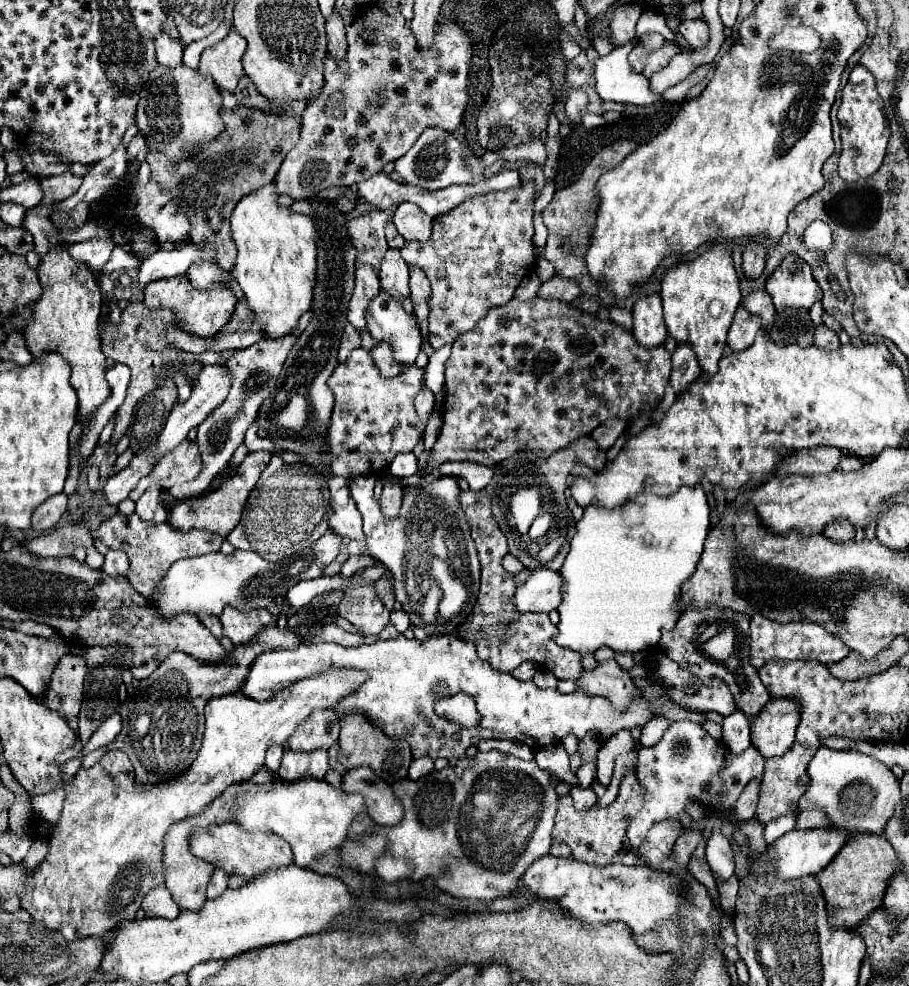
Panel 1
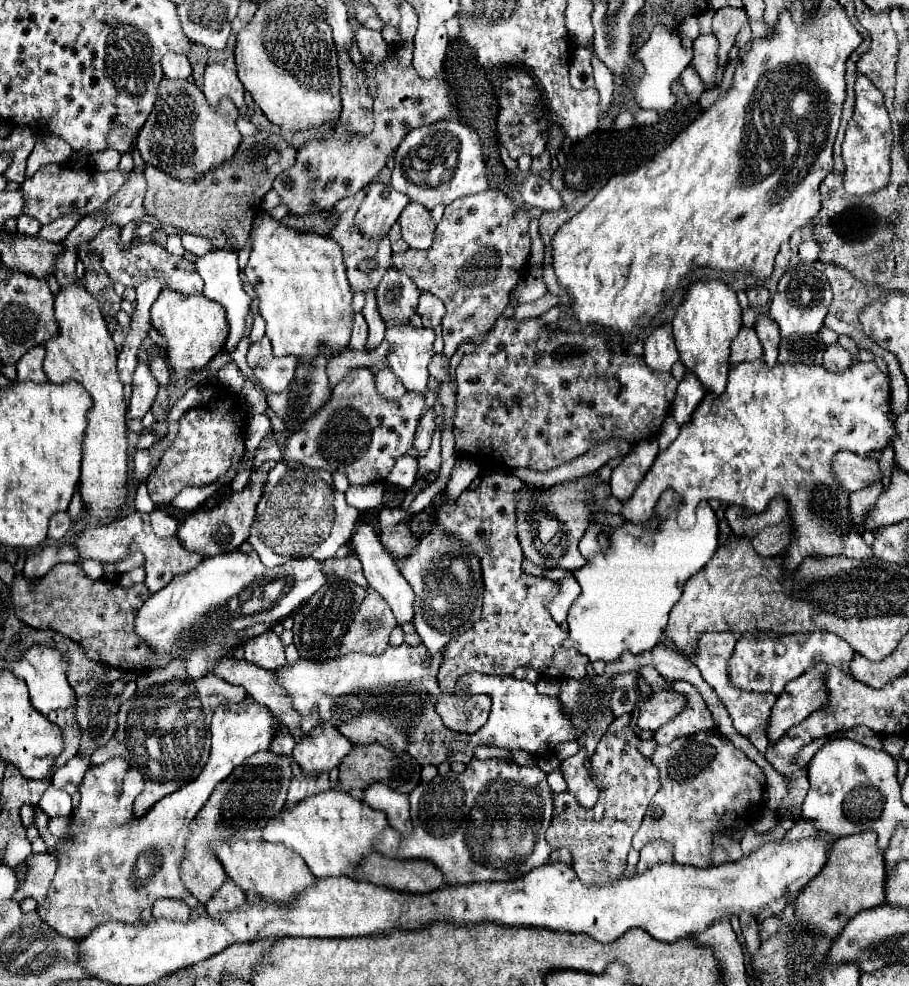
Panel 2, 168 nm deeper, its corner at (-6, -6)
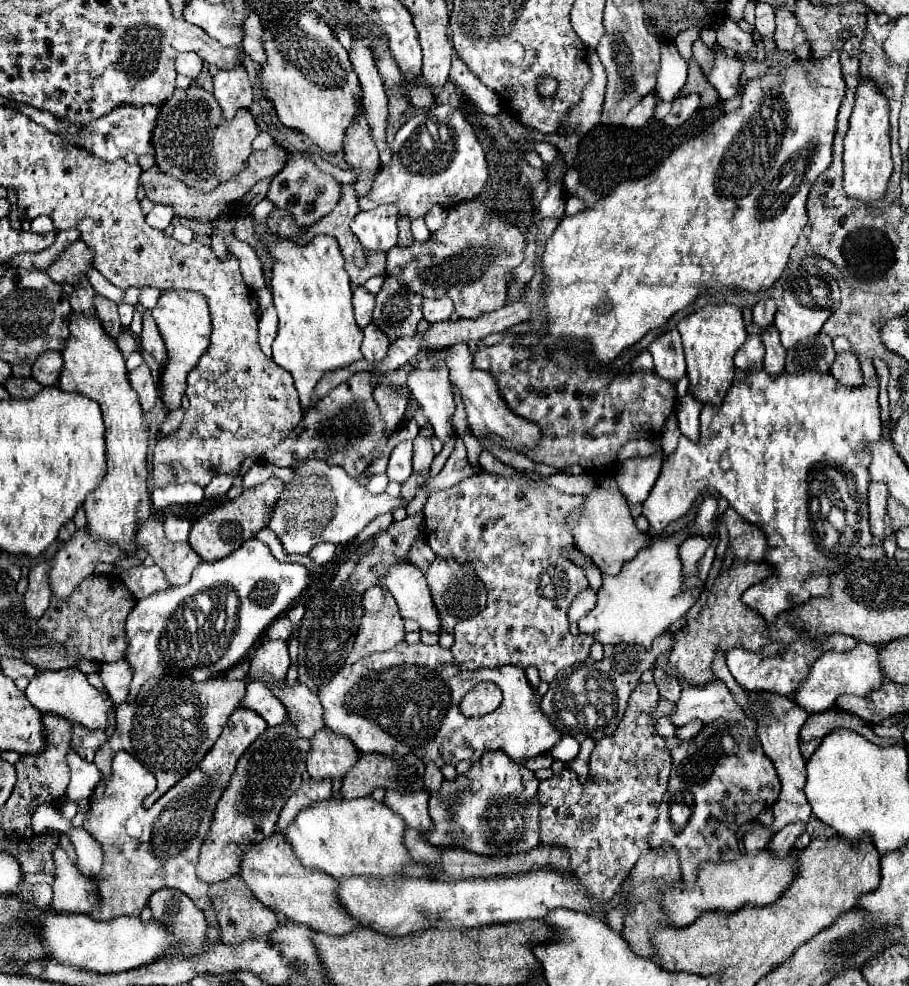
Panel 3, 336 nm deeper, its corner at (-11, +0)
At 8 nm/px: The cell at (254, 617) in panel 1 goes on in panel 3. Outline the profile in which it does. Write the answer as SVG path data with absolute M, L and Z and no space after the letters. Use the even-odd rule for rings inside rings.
M263 639L257 649L255 655L251 659L251 669L249 675L255 679L263 679L263 681L279 681L287 675L289 669L289 651L287 651L287 641L281 639Z

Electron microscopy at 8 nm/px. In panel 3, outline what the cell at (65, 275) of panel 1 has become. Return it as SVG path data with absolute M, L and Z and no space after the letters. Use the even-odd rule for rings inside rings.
M71 313L69 321L71 337L67 339L63 355L63 369L59 387L63 391L77 391L95 399L101 407L105 421L105 449L107 449L107 473L101 485L91 491L83 503L87 513L87 527L95 537L119 545L129 555L135 551L137 523L151 517L151 499L147 493L147 437L149 427L143 421L143 411L137 393L131 389L125 369L125 359L111 335L103 329L101 319L83 317L83 313Z

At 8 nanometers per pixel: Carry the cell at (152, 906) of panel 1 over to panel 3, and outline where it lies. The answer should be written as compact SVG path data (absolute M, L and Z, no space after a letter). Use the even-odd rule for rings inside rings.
M159 889L151 895L149 907L153 919L163 923L179 941L183 955L199 955L203 951L207 923L203 913L179 889Z

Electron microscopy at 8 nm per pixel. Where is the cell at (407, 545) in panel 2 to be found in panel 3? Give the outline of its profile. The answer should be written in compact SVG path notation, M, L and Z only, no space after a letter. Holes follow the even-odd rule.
M423 537L415 539L415 545L411 545L411 553L409 553L409 561L419 567L423 573L427 571L429 563L435 559L435 553L431 551L431 547L427 545L427 541Z

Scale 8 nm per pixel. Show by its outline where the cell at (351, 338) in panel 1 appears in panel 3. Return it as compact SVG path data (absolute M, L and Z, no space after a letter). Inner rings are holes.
M363 287L353 289L353 309L355 309L355 321L363 329L371 321L371 313L375 307L375 297L369 295Z

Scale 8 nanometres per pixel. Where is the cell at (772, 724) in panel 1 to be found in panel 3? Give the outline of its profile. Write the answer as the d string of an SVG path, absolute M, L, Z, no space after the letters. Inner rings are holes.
M857 643L855 649L847 653L823 653L811 667L807 679L799 689L791 695L793 703L799 705L801 709L807 709L809 713L823 713L833 707L839 695L851 693L851 695L867 695L871 689L879 687L885 681L879 661L877 661L877 647L869 643Z

